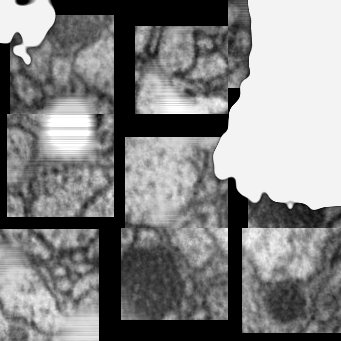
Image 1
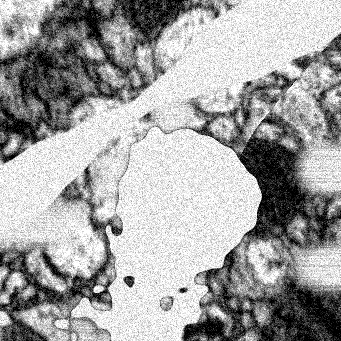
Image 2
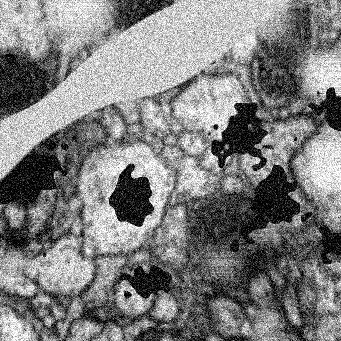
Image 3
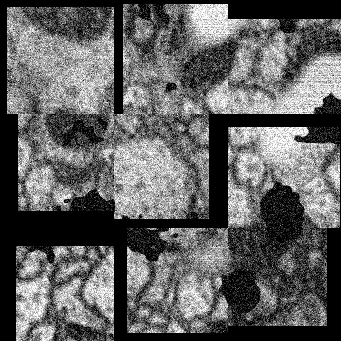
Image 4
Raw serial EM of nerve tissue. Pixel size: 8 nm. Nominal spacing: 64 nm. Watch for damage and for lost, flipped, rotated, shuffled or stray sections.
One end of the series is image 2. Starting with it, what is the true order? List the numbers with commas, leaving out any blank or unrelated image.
2, 1, 4, 3

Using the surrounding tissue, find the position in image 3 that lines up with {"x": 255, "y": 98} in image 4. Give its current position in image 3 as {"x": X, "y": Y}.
{"x": 229, "y": 91}

